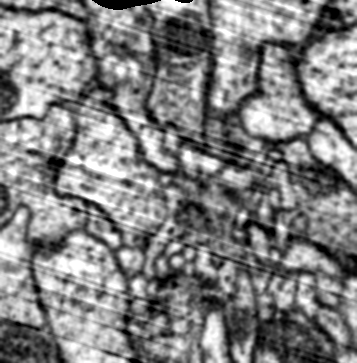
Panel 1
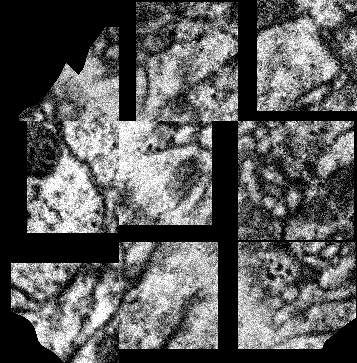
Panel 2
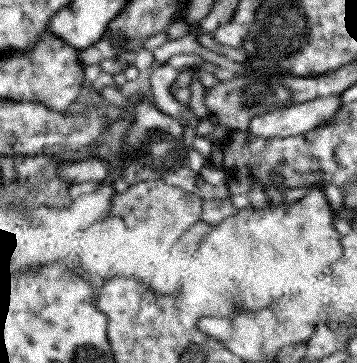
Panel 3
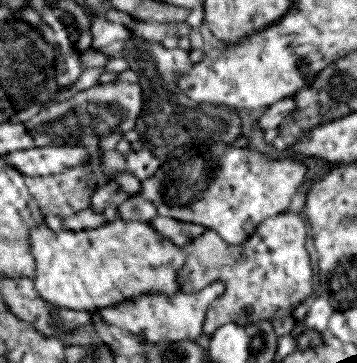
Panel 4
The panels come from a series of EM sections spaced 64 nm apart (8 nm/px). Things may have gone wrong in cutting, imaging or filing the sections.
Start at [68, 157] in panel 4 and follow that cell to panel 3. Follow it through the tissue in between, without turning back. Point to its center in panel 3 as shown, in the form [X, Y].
[302, 119]

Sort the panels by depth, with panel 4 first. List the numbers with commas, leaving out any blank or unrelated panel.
4, 2, 3, 1

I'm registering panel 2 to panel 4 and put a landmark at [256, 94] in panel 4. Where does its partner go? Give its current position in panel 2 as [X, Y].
[157, 273]

